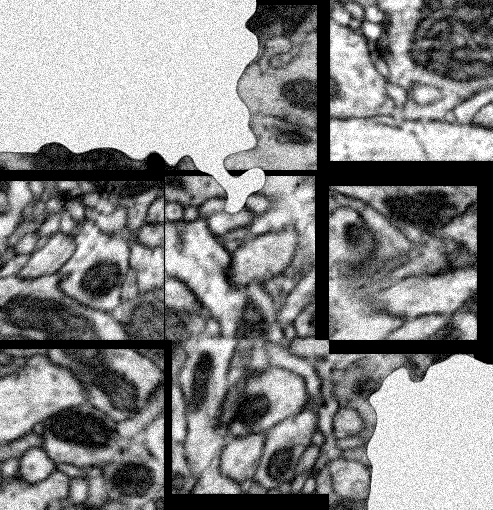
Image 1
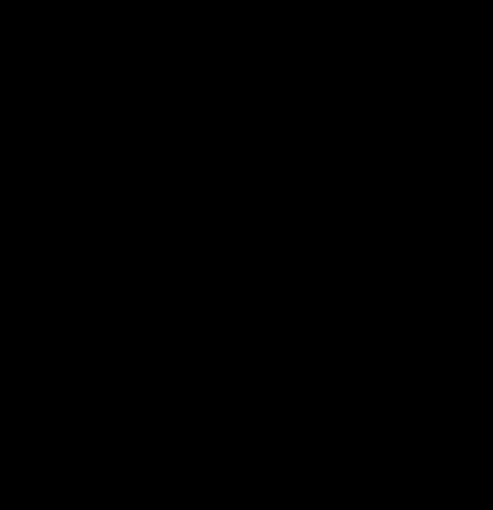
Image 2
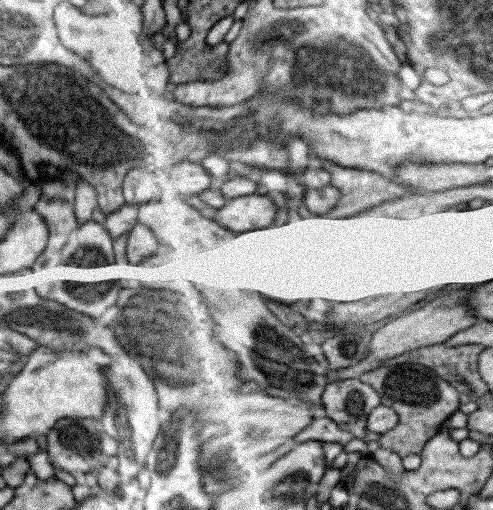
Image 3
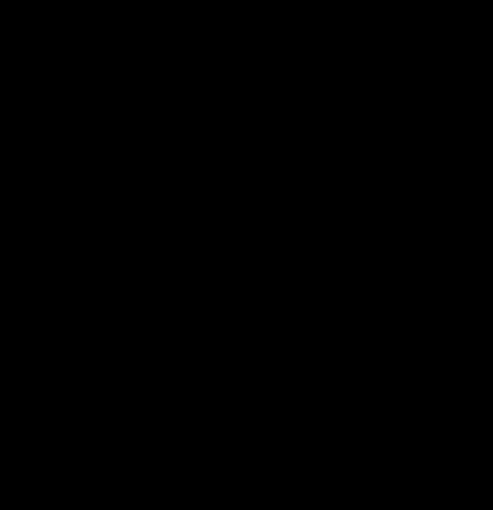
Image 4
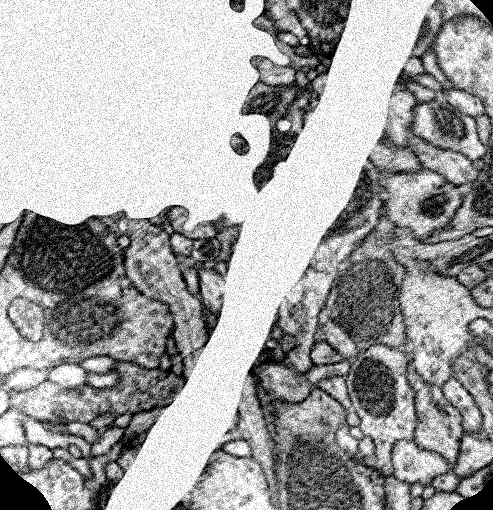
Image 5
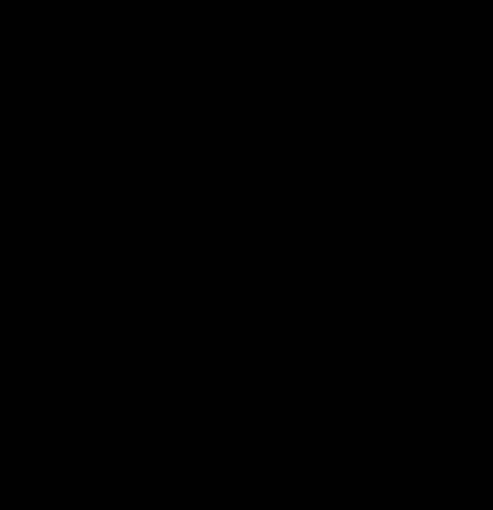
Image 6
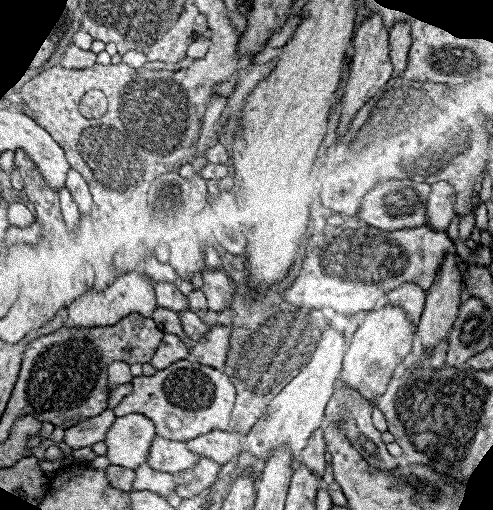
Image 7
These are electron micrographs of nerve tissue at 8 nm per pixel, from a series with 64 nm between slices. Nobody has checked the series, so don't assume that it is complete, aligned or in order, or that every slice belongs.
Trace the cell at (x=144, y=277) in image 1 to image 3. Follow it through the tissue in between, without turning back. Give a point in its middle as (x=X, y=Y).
(x=142, y=242)

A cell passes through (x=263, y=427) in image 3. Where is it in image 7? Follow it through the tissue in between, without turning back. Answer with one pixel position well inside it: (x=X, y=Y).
(x=381, y=343)

